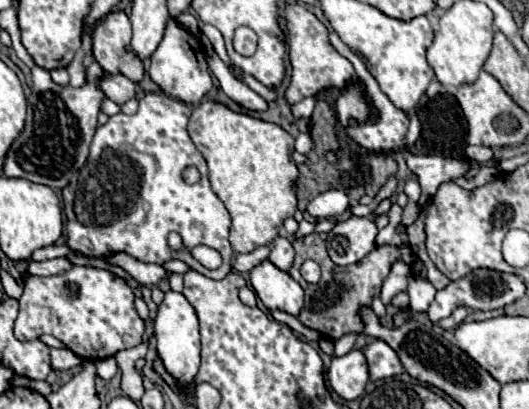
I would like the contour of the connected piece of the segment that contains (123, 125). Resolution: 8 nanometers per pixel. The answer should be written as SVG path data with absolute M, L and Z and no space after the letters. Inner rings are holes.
M163 92L161 94L145 94L145 98L139 100L139 110L133 116L119 112L115 116L109 116L107 124L97 128L93 142L91 142L89 166L95 168L95 164L103 162L103 158L111 158L111 166L109 168L103 166L99 170L95 168L95 172L91 172L85 164L79 170L77 178L73 178L63 188L63 206L65 206L65 216L67 216L67 244L69 244L69 248L73 248L81 254L87 254L87 256L105 256L111 252L127 252L141 262L153 262L153 264L163 264L171 258L179 258L189 268L193 268L213 280L221 280L231 272L231 256L233 256L233 248L229 244L231 216L229 216L225 204L211 190L205 158L201 156L201 152L195 148L195 144L191 142L191 138L187 134L189 116L191 116L191 108L187 104L173 100ZM119 144L129 144L129 146L133 146L133 150L129 150L127 146L123 146L121 150L115 150ZM131 164L137 166L137 170L133 174L131 174ZM187 166L195 166L201 172L201 180L193 186L185 184L185 180L181 178L181 174ZM113 170L117 172L117 176L127 172L129 174L127 180L115 180ZM169 232L181 234L183 246L185 246L183 250L177 252L177 250L169 248L169 244L167 244ZM197 244L205 244L205 246L215 248L223 256L223 264L217 270L207 270L205 266L201 266L191 256L191 248L195 248Z

